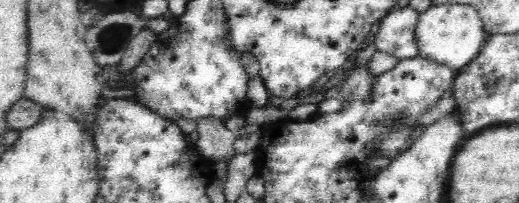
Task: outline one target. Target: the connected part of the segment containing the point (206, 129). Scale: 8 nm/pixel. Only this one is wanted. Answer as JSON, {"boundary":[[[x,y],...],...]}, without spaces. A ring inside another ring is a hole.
{"boundary":[[[199,117],[196,125],[199,138],[195,145],[203,158],[214,162],[225,158],[229,166],[229,162],[236,155],[234,142],[237,132],[227,129],[224,120],[213,117]]]}

